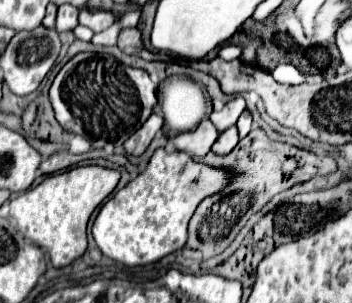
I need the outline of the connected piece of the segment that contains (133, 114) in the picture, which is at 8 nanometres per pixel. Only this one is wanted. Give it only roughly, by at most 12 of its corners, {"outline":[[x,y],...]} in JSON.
{"outline":[[82,52],[56,74],[56,120],[118,146],[156,106],[144,70]]}

